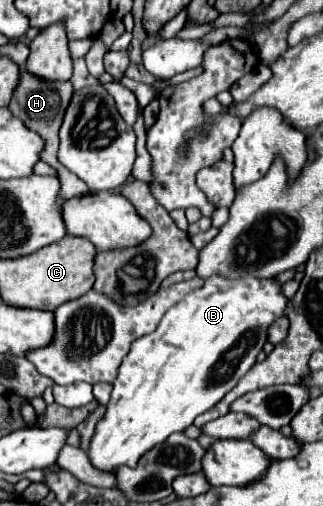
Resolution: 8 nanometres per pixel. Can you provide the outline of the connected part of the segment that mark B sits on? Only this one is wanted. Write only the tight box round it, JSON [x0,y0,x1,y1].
[86,275,288,473]

